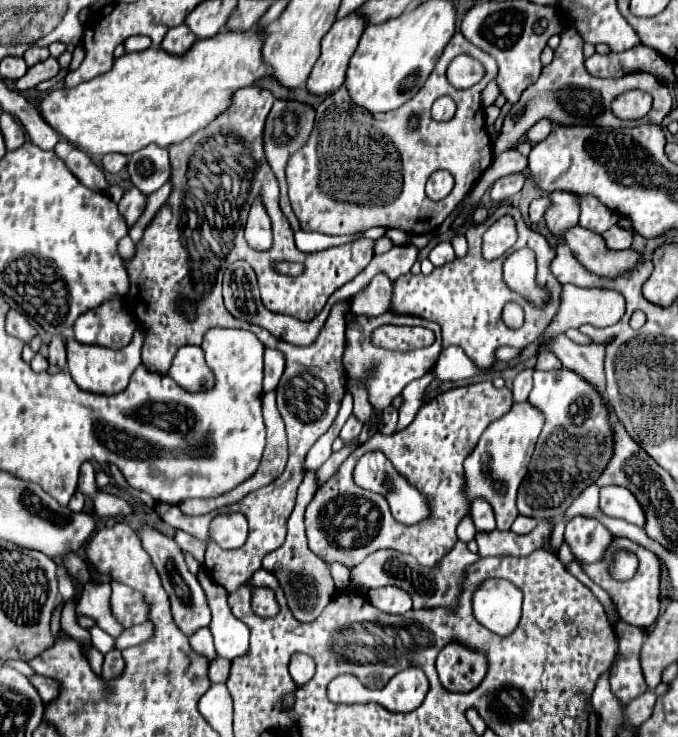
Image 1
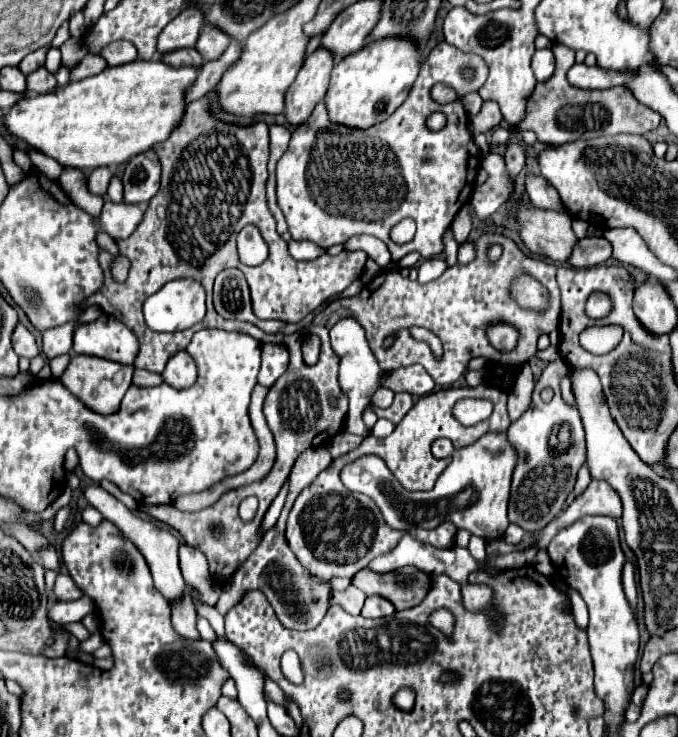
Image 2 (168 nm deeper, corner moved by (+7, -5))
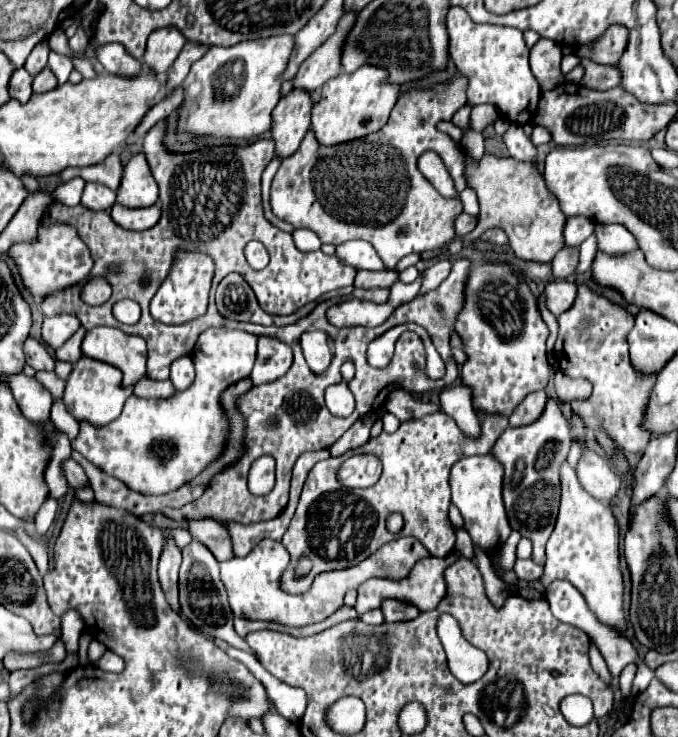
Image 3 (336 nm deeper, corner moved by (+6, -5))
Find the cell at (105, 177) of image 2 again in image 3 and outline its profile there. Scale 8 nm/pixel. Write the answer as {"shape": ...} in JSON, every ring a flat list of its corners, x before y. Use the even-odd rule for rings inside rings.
{"shape":[[85,184,81,204,91,210,109,210,115,204,115,192,103,184]]}

